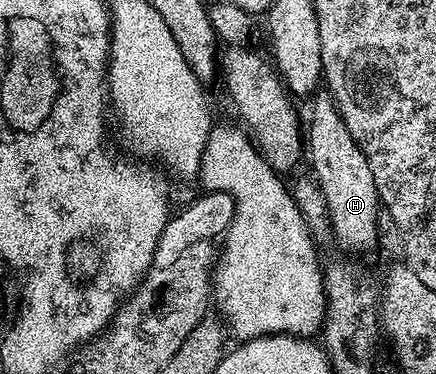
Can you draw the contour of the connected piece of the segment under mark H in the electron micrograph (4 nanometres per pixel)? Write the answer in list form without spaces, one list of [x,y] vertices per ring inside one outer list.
[[[320,91],[311,98],[312,122],[306,125],[306,149],[312,153],[314,179],[324,193],[331,236],[336,236],[348,249],[364,253],[377,248],[379,215],[382,212],[374,171],[366,163],[366,155],[354,143],[331,93]]]

